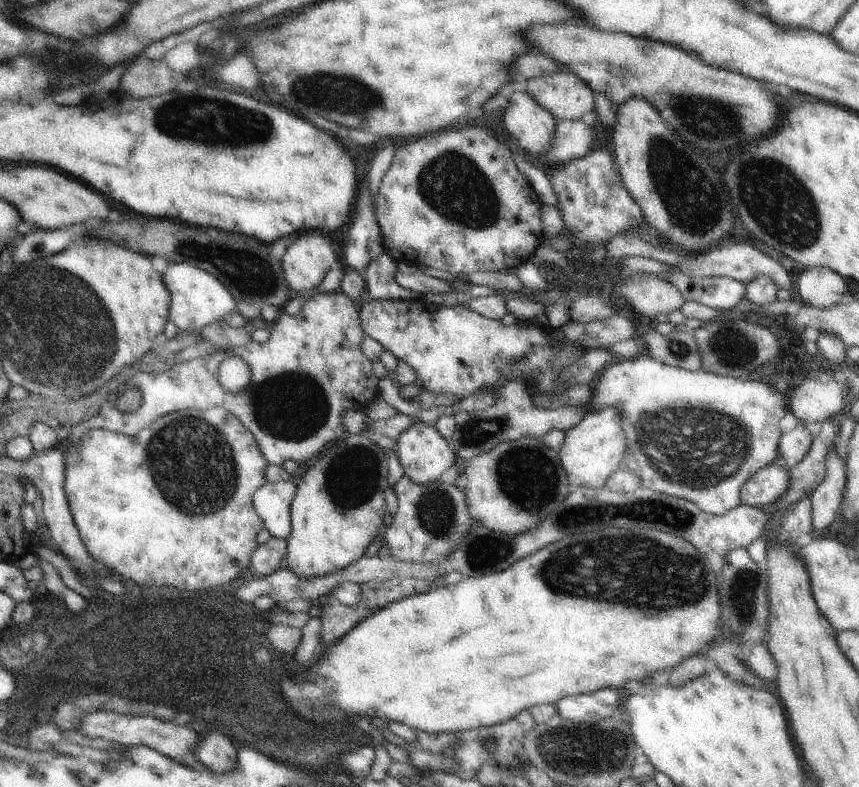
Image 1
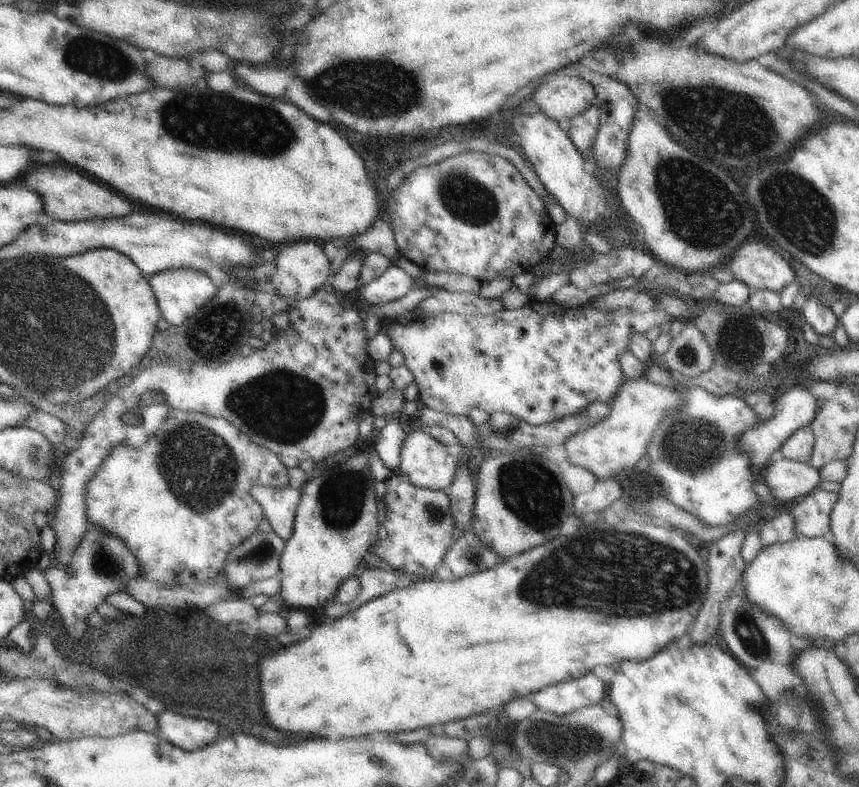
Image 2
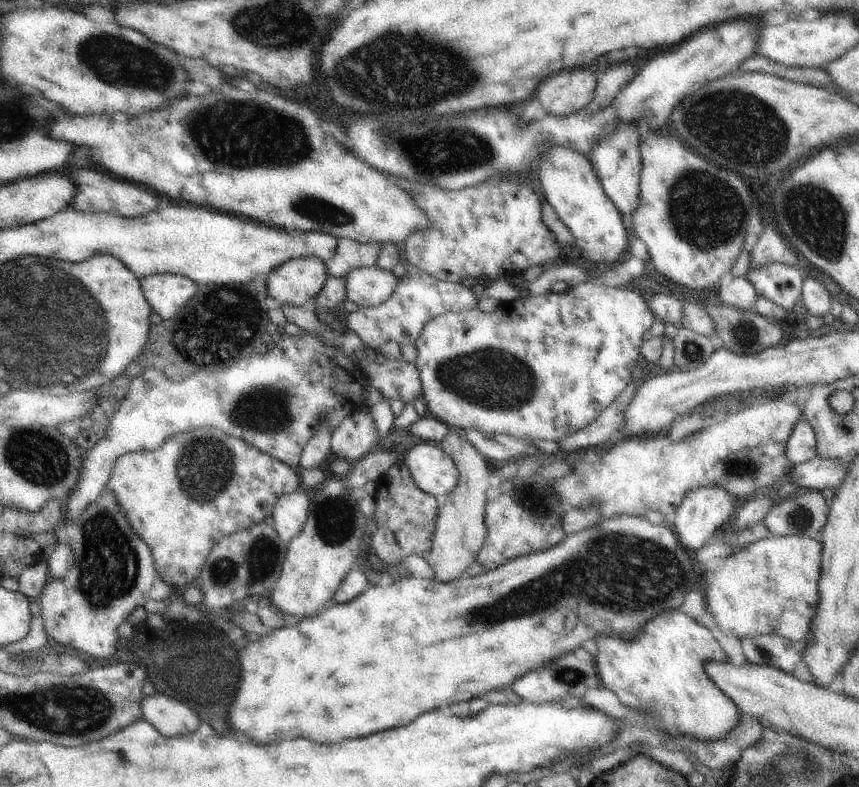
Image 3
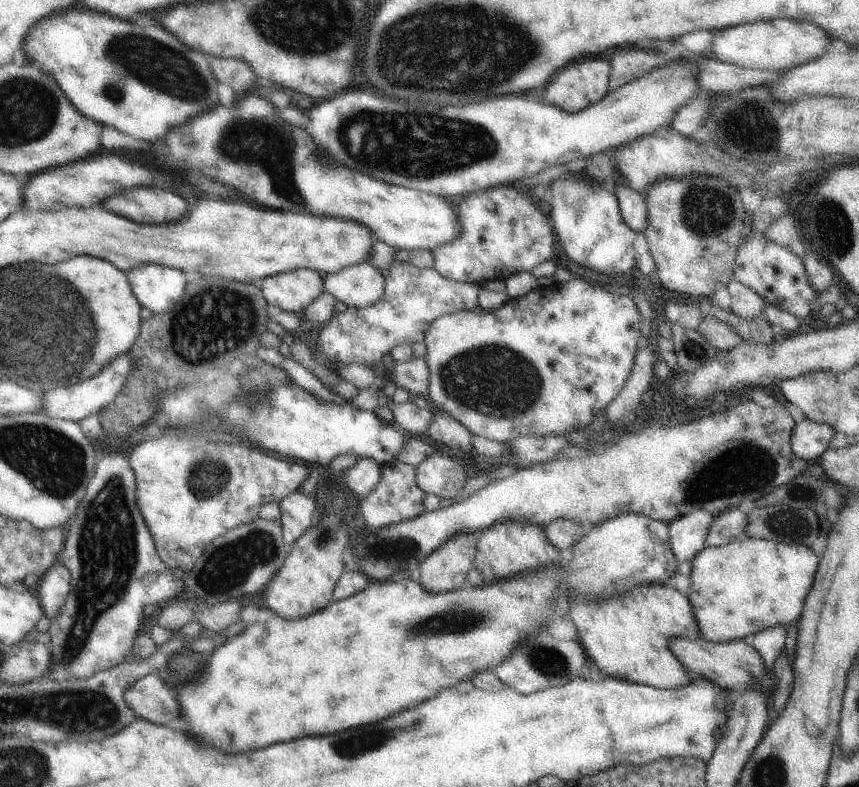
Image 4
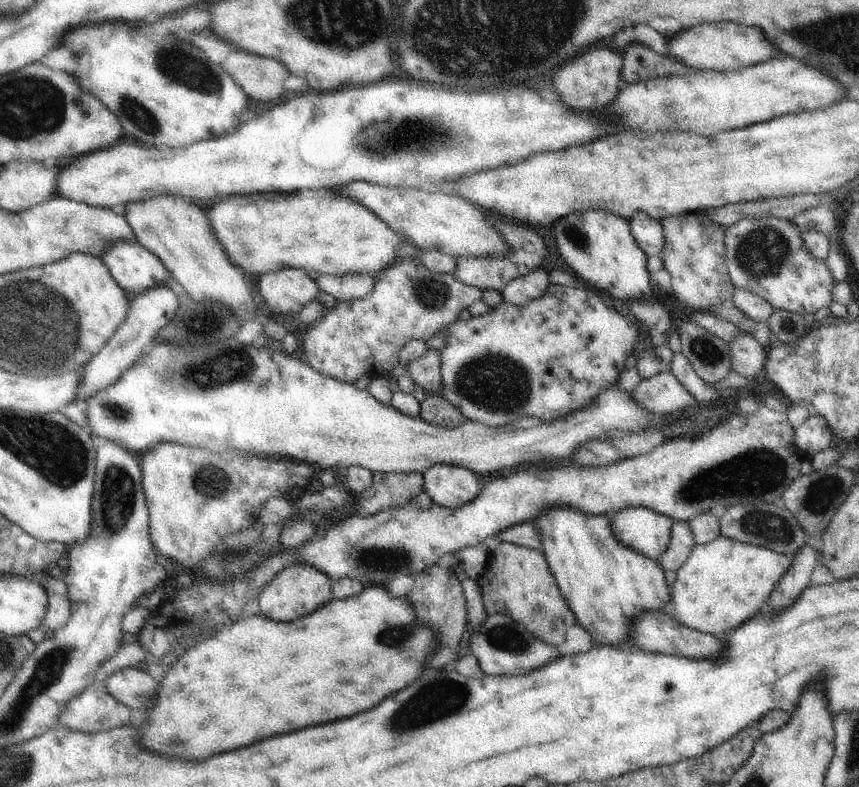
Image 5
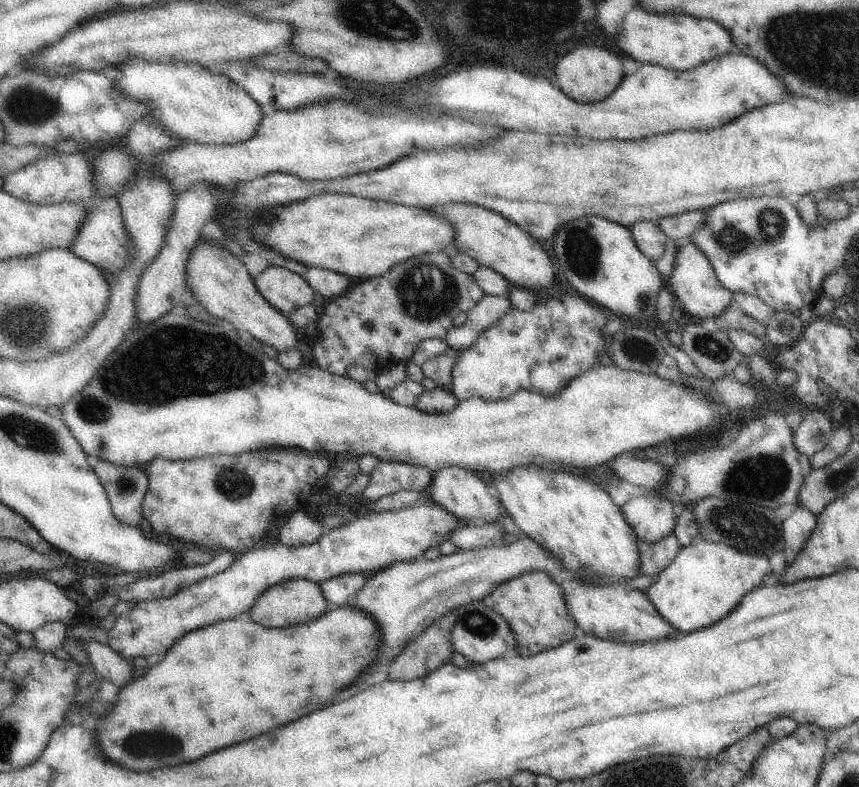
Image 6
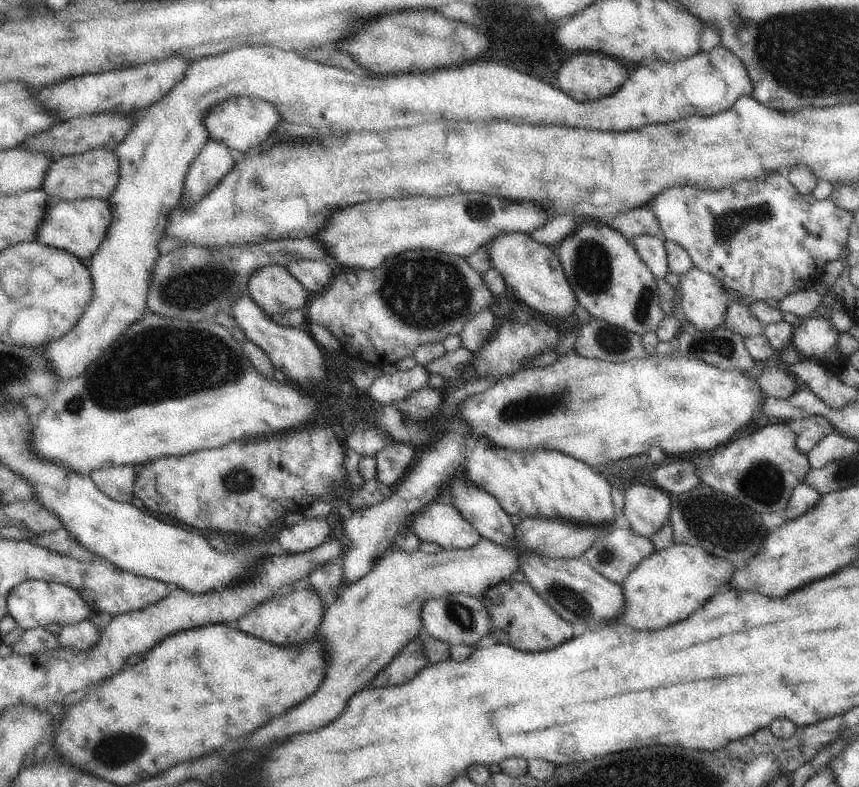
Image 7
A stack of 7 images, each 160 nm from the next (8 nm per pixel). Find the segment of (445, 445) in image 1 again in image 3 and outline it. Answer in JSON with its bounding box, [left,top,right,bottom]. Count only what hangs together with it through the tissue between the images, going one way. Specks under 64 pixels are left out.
[404,440,459,500]

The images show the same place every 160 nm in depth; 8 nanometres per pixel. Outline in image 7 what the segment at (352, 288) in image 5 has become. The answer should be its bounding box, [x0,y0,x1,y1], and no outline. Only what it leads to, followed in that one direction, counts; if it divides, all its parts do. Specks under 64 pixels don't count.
[286,259,339,296]

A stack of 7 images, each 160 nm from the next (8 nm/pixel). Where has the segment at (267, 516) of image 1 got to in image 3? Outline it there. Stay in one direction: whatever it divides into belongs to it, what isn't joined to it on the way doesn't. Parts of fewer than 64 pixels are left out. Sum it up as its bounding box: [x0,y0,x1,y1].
[272,488,310,544]

